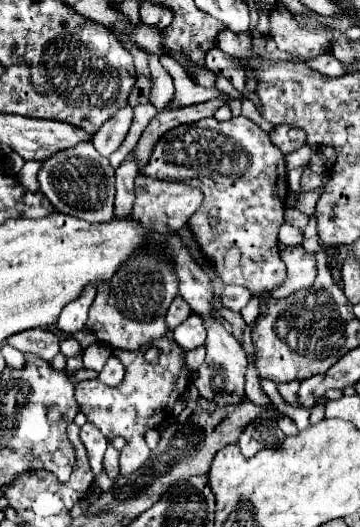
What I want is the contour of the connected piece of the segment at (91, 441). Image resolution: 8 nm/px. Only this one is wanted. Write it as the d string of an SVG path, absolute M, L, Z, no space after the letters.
M85 423L81 427L81 441L83 441L85 449L87 449L89 463L91 463L91 469L95 473L95 483L101 485L101 487L107 487L109 485L109 477L103 473L101 461L103 461L103 455L105 455L105 449L107 449L107 443L109 441L91 423Z

